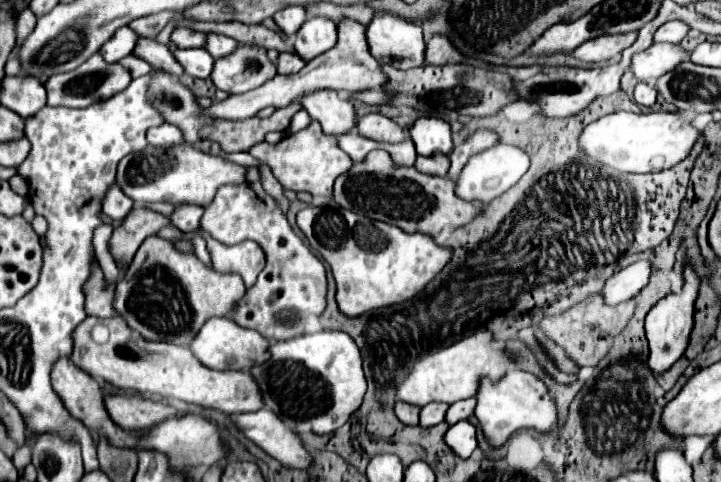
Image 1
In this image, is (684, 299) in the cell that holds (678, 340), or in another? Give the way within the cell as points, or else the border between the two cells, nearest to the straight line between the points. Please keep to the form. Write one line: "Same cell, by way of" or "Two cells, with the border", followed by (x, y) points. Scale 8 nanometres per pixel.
Same cell, by way of (679, 335)

